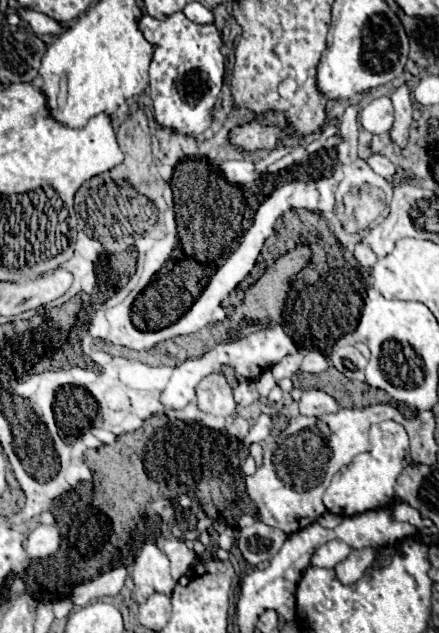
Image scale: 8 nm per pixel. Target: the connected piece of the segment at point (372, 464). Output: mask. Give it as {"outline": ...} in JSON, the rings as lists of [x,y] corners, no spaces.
{"outline":[[[392,420],[378,422],[370,428],[370,444],[372,444],[370,452],[356,456],[352,464],[336,472],[336,476],[332,478],[324,494],[324,506],[332,514],[354,516],[366,510],[392,506],[396,502],[396,494],[394,494],[396,478],[406,466],[412,464],[408,434],[404,426],[398,422]]]}

